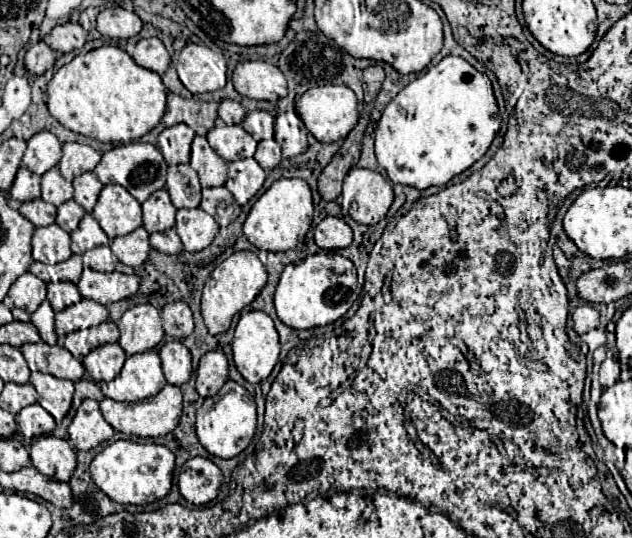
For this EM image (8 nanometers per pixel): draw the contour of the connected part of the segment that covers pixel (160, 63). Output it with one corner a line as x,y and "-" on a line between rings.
141,38
135,46
135,52
133,52
133,60
147,68
147,70
153,70
157,74
165,74
167,68
169,68
169,52
165,48
165,44
159,40
159,38

